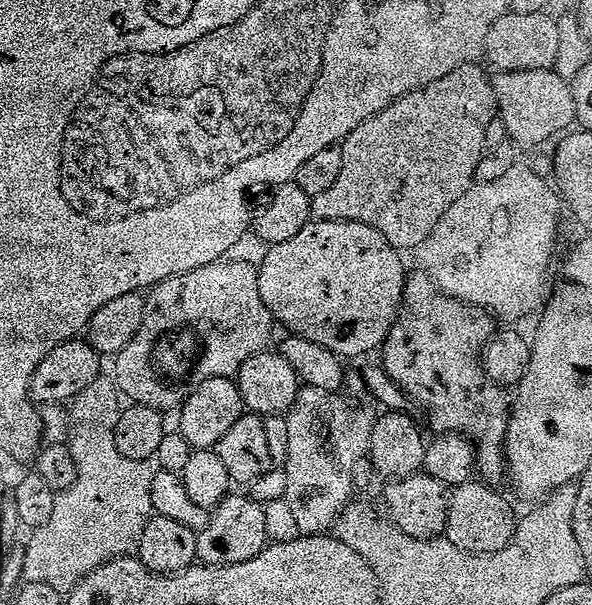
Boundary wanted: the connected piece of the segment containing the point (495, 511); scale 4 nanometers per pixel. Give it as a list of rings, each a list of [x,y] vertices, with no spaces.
[[[487,482],[462,484],[450,493],[449,514],[447,515],[447,531],[445,538],[457,546],[457,550],[465,550],[469,554],[488,556],[505,550],[515,540],[517,515],[511,504],[499,492],[494,492]]]

